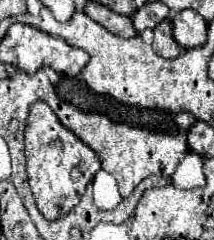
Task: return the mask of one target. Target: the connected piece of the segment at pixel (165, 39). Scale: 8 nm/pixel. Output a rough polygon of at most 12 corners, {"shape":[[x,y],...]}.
{"shape":[[166,19],[154,29],[154,51],[172,59],[180,45],[172,35],[172,21]]}

